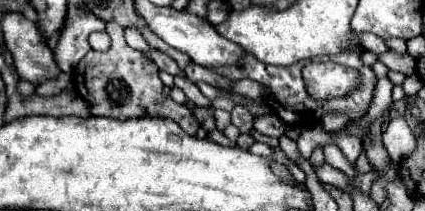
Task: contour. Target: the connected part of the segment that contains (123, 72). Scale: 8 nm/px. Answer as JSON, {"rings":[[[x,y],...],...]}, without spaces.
{"rings":[[[108,22],[106,30],[112,40],[110,50],[108,52],[90,50],[74,70],[76,90],[88,102],[90,112],[94,116],[110,116],[110,118],[122,118],[122,120],[138,118],[138,116],[146,116],[146,114],[148,116],[162,114],[162,116],[178,122],[182,126],[182,130],[186,130],[190,136],[194,136],[200,128],[194,114],[184,104],[174,102],[170,96],[166,96],[162,92],[164,84],[158,78],[158,68],[154,66],[154,62],[146,54],[142,54],[126,44],[122,26],[118,26],[116,22]]]}

